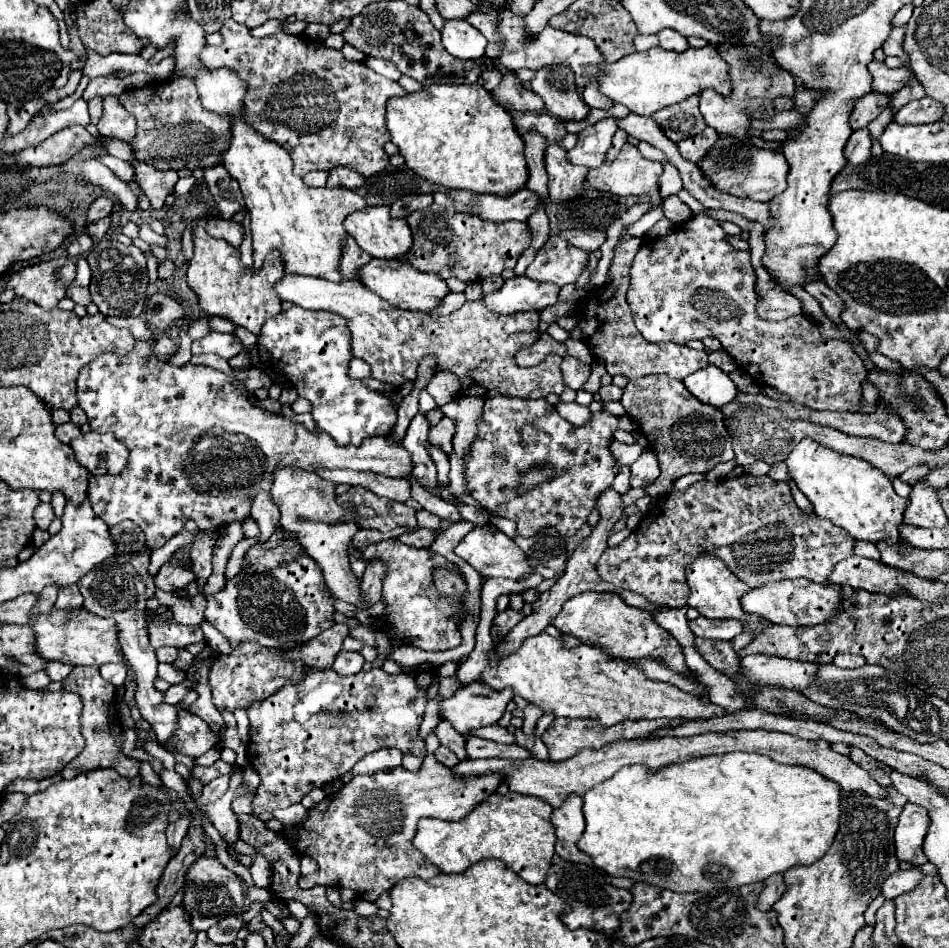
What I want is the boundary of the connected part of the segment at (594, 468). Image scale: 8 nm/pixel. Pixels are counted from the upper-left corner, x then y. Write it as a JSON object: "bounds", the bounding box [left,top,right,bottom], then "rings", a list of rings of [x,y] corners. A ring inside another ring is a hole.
{"bounds":[466,395,636,537],"rings":[[[508,395],[488,397],[482,423],[478,425],[478,437],[466,457],[468,493],[490,513],[512,519],[522,537],[532,537],[546,525],[556,527],[562,535],[574,535],[580,525],[586,523],[600,493],[612,485],[618,473],[616,459],[608,449],[616,429],[634,431],[636,425],[626,415],[614,417],[600,411],[592,415],[592,421],[586,427],[572,427],[546,399],[520,399]],[[532,463],[556,463],[560,475],[527,491],[524,499],[508,499],[512,479],[516,479],[524,467],[532,467]]]}

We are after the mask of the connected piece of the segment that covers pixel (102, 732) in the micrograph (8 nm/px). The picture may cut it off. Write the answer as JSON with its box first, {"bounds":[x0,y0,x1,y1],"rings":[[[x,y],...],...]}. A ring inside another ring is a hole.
{"bounds":[62,665,140,779],"rings":[[[82,665],[76,667],[72,671],[72,675],[66,677],[64,689],[80,693],[80,699],[84,703],[80,723],[82,723],[82,735],[86,739],[86,747],[72,763],[68,763],[68,767],[64,767],[62,777],[70,779],[70,777],[76,777],[82,771],[92,771],[92,769],[98,769],[98,767],[114,767],[126,779],[132,779],[132,775],[138,775],[140,761],[132,759],[132,757],[126,757],[122,753],[122,733],[124,733],[124,729],[120,725],[118,707],[114,705],[112,695],[110,695],[110,689],[114,689],[114,687],[100,677],[98,667],[82,667]]]}

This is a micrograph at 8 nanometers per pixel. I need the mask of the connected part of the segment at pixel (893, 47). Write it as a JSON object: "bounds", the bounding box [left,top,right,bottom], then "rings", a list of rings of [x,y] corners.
{"bounds":[882,27,908,65],"rings":[[[894,27],[890,37],[884,41],[882,49],[886,55],[896,55],[902,59],[904,65],[908,65],[908,55],[904,53],[904,47],[902,47],[902,41],[904,41],[904,29],[902,27]]]}

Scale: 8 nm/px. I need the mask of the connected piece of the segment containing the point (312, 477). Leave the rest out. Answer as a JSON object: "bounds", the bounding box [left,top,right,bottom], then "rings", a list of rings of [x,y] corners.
{"bounds":[272,465,360,603],"rings":[[[278,465],[274,471],[274,481],[272,481],[272,501],[278,505],[282,513],[282,527],[288,531],[298,533],[298,539],[306,553],[320,565],[324,573],[324,581],[332,595],[336,599],[342,599],[346,603],[356,603],[360,599],[360,583],[356,581],[354,573],[350,571],[350,561],[348,561],[348,543],[352,541],[354,533],[358,531],[356,523],[336,523],[340,521],[340,515],[344,515],[342,507],[336,503],[332,481],[320,479],[316,473],[304,471],[300,467],[288,467],[288,465]]]}

